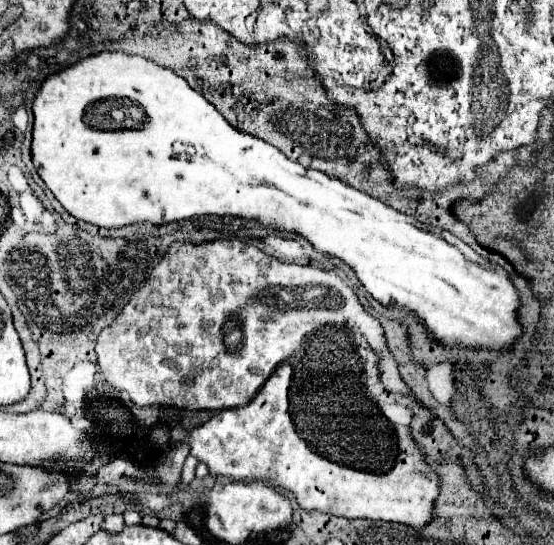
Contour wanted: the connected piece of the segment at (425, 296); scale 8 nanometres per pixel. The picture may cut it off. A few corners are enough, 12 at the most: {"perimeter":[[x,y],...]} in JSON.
{"perimeter":[[101,51],[33,165],[105,229],[233,215],[333,255],[447,347],[513,351],[501,265]]}

